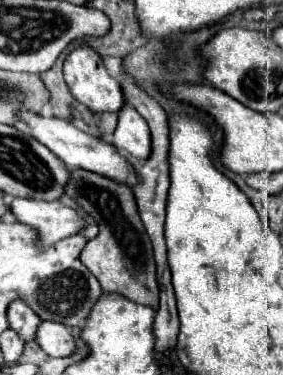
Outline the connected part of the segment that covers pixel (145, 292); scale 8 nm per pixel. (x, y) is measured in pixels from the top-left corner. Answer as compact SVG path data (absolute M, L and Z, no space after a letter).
M71 170L65 184L65 194L71 196L99 226L99 234L91 238L81 250L81 262L97 276L99 284L107 292L119 292L133 302L159 306L159 288L155 280L155 262L151 254L151 240L143 230L139 210L129 186L123 186L101 174L89 170Z

